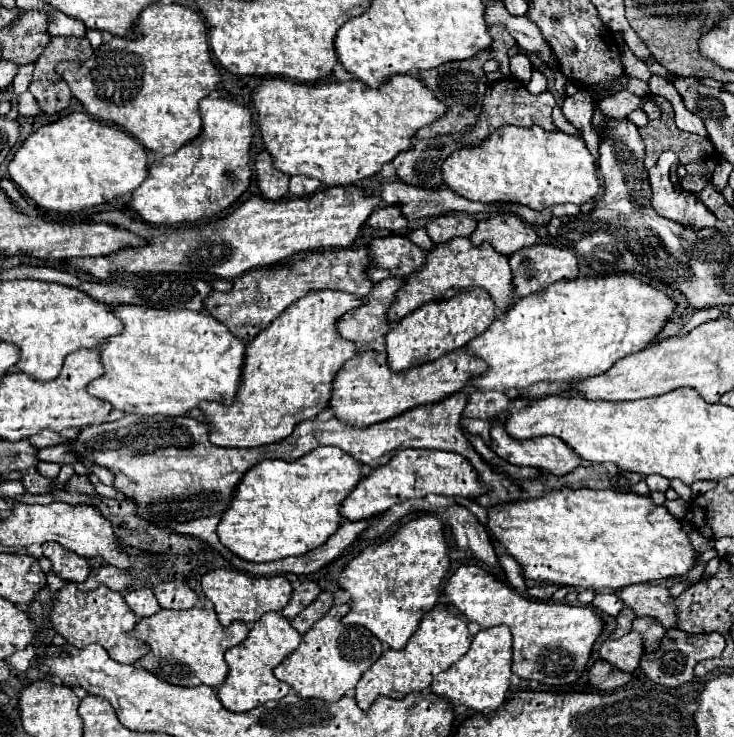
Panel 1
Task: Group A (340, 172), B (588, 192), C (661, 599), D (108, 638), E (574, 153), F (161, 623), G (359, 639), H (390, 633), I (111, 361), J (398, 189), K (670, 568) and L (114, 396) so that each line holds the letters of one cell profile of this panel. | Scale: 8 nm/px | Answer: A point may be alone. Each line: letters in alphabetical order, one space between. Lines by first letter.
A
B E
C
D
F
G
H
I L
J
K

